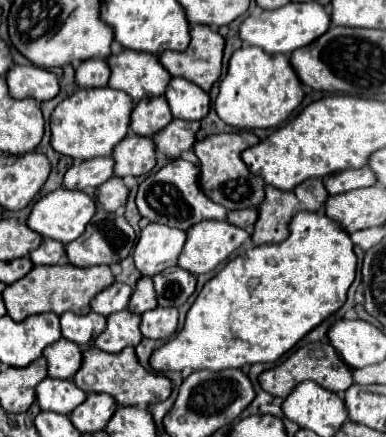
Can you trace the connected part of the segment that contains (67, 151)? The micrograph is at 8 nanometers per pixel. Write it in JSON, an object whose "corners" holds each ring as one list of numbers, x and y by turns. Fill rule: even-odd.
{"corners":[[110,86,82,88,64,102,60,102,52,112,50,144,56,152,78,160,110,156,114,146,120,140,124,140,124,136,128,134,132,108,134,108,134,100,122,90,114,90]]}

